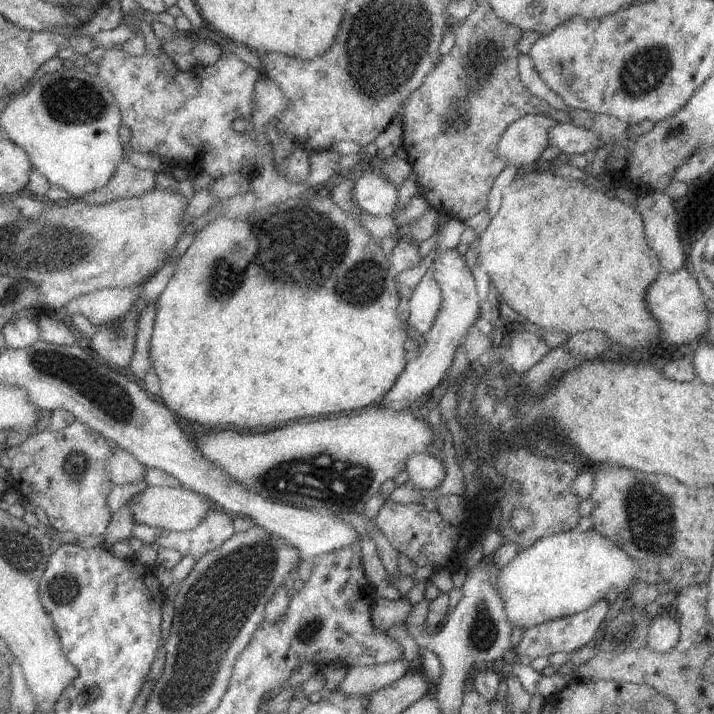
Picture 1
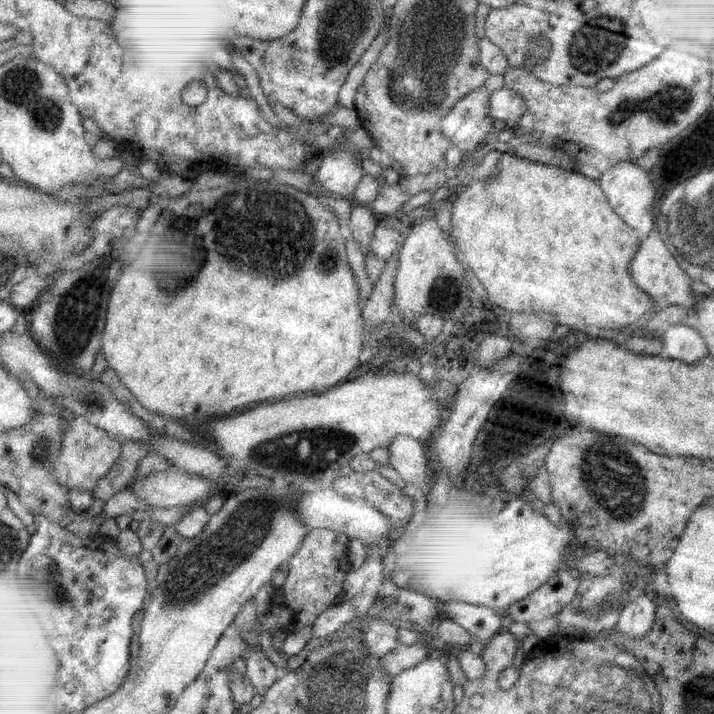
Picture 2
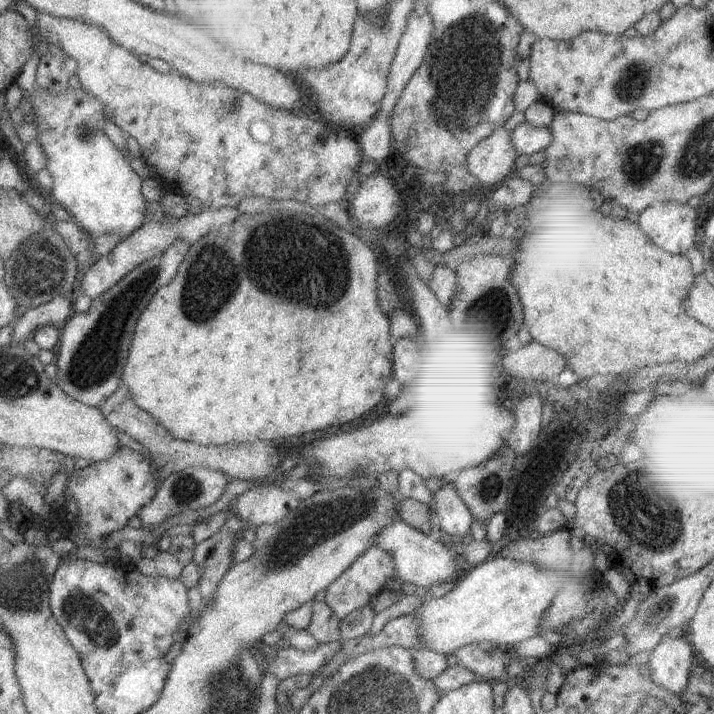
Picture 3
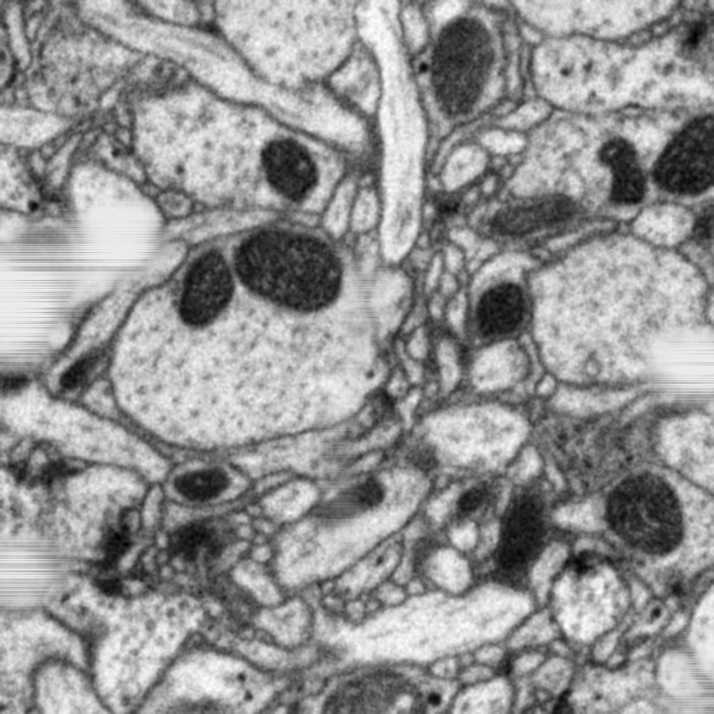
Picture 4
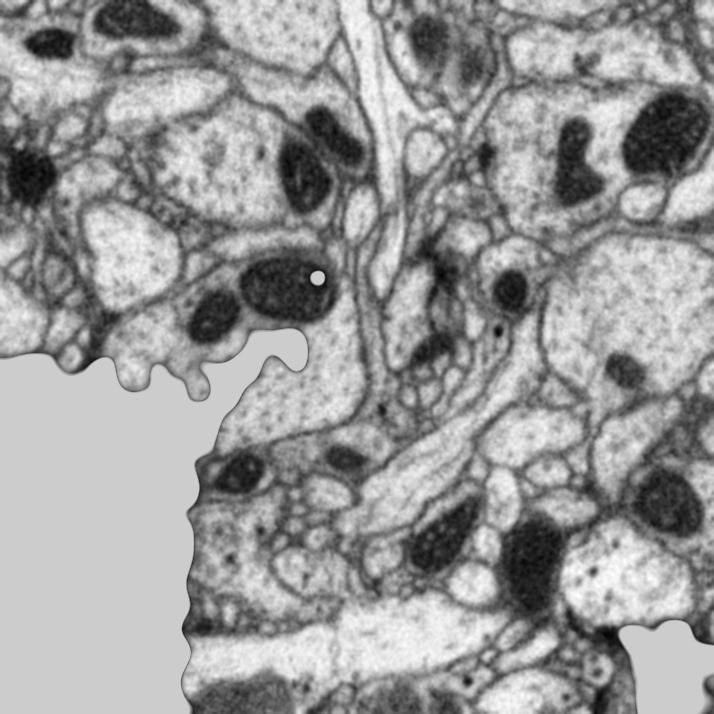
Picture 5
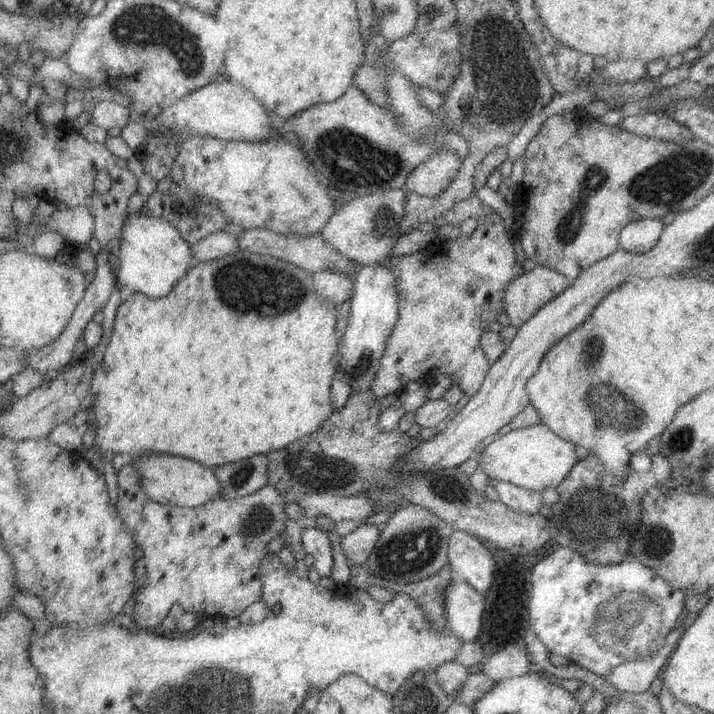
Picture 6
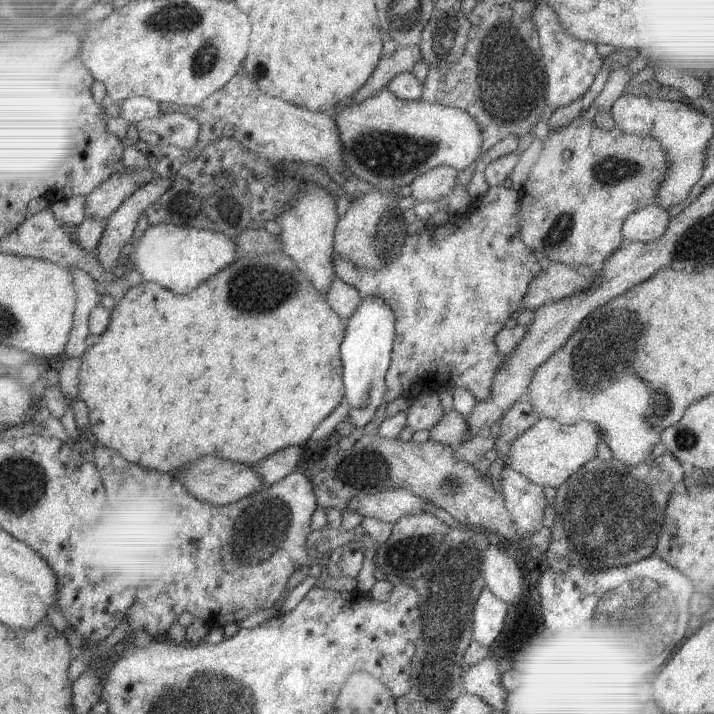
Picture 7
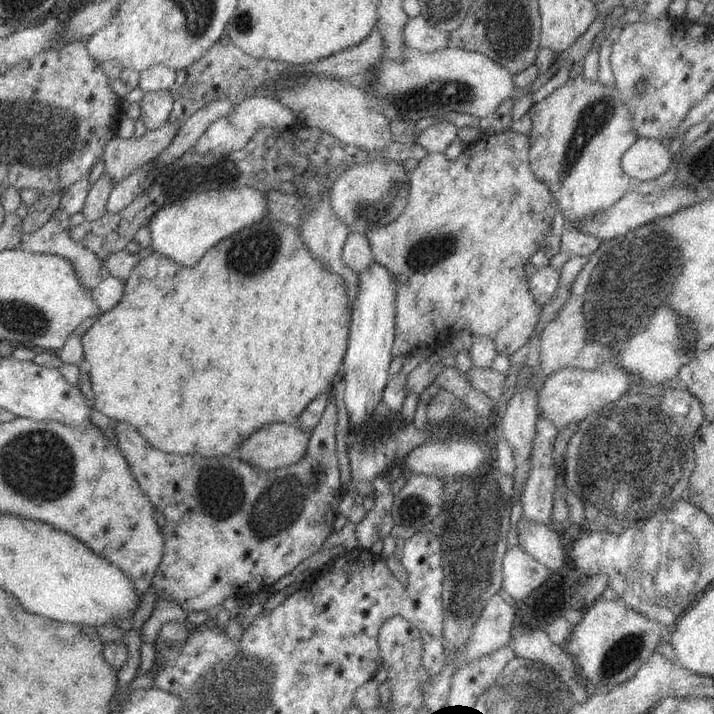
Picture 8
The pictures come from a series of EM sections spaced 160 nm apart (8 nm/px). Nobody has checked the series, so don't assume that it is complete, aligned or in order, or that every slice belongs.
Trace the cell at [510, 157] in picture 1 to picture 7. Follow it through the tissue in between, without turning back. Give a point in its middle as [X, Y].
[431, 187]

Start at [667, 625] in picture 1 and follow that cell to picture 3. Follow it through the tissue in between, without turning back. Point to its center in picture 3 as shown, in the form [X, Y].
[670, 661]

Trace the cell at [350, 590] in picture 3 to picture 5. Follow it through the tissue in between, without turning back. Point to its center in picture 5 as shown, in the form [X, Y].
[380, 555]

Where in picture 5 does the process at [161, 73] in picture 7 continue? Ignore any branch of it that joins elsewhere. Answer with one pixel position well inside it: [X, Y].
[144, 21]

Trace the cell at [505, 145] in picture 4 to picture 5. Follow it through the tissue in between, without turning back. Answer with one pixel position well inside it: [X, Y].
[388, 109]

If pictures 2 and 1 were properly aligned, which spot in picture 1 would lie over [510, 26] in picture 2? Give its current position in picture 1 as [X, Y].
[553, 56]

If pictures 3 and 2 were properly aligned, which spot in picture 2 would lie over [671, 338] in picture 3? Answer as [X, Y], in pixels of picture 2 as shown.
[635, 305]

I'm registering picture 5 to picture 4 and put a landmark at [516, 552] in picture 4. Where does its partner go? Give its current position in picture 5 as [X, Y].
[530, 545]

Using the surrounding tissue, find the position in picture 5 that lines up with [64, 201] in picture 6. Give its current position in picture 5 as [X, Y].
[53, 213]

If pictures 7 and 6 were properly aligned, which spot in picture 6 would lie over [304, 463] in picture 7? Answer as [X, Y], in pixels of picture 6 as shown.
[290, 467]

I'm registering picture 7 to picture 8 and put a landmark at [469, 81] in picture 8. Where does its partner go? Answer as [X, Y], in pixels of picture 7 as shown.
[466, 137]

